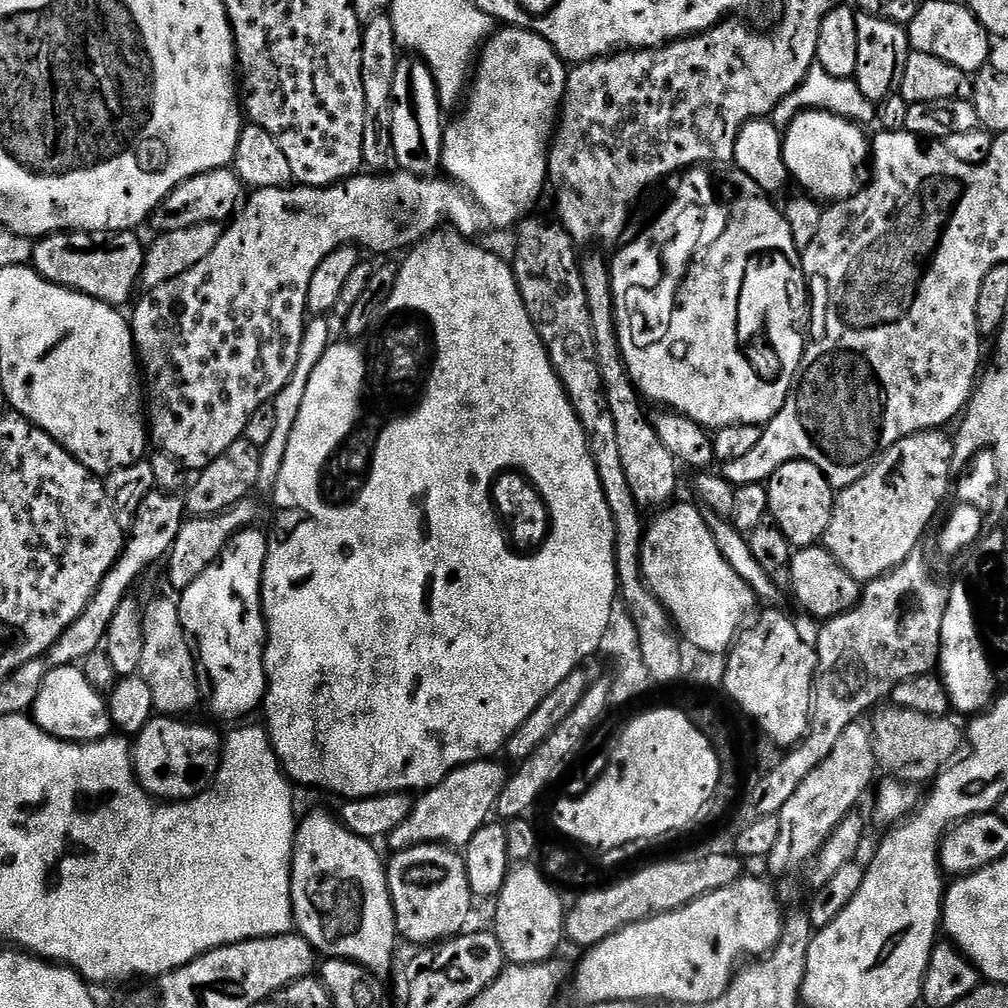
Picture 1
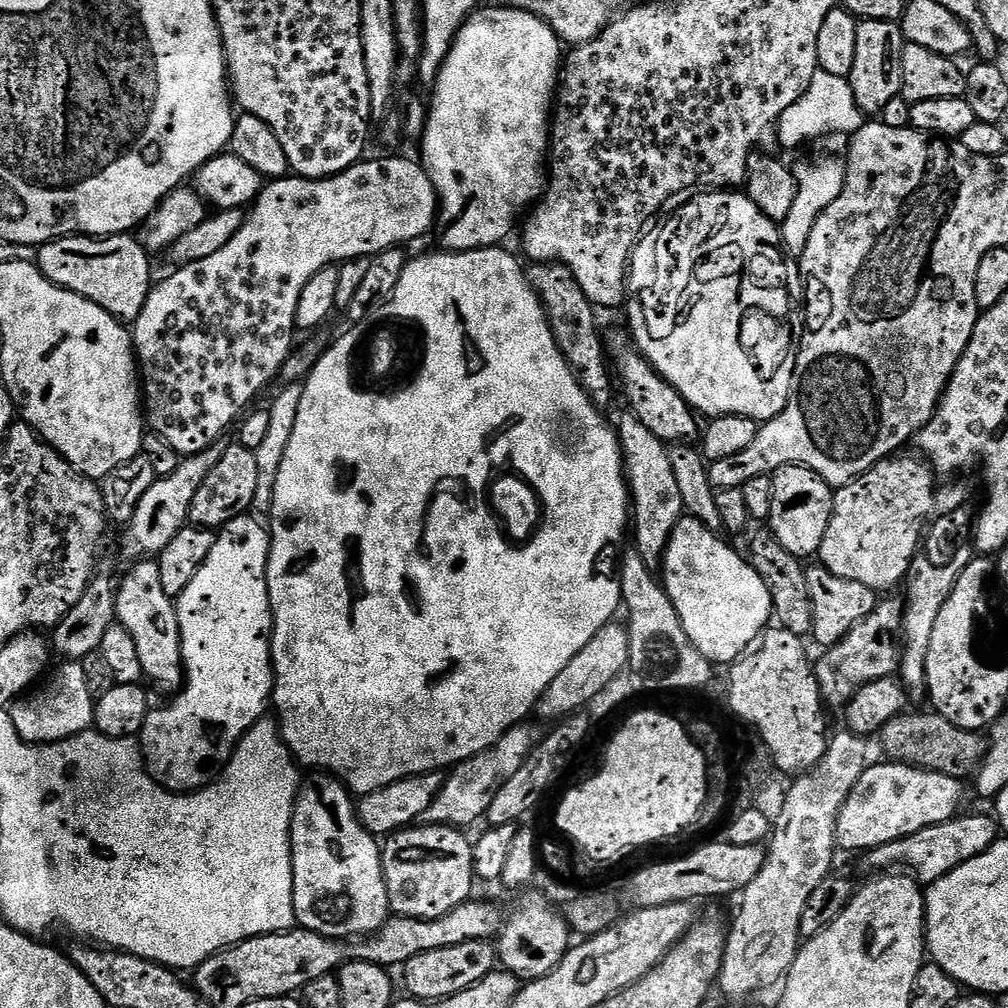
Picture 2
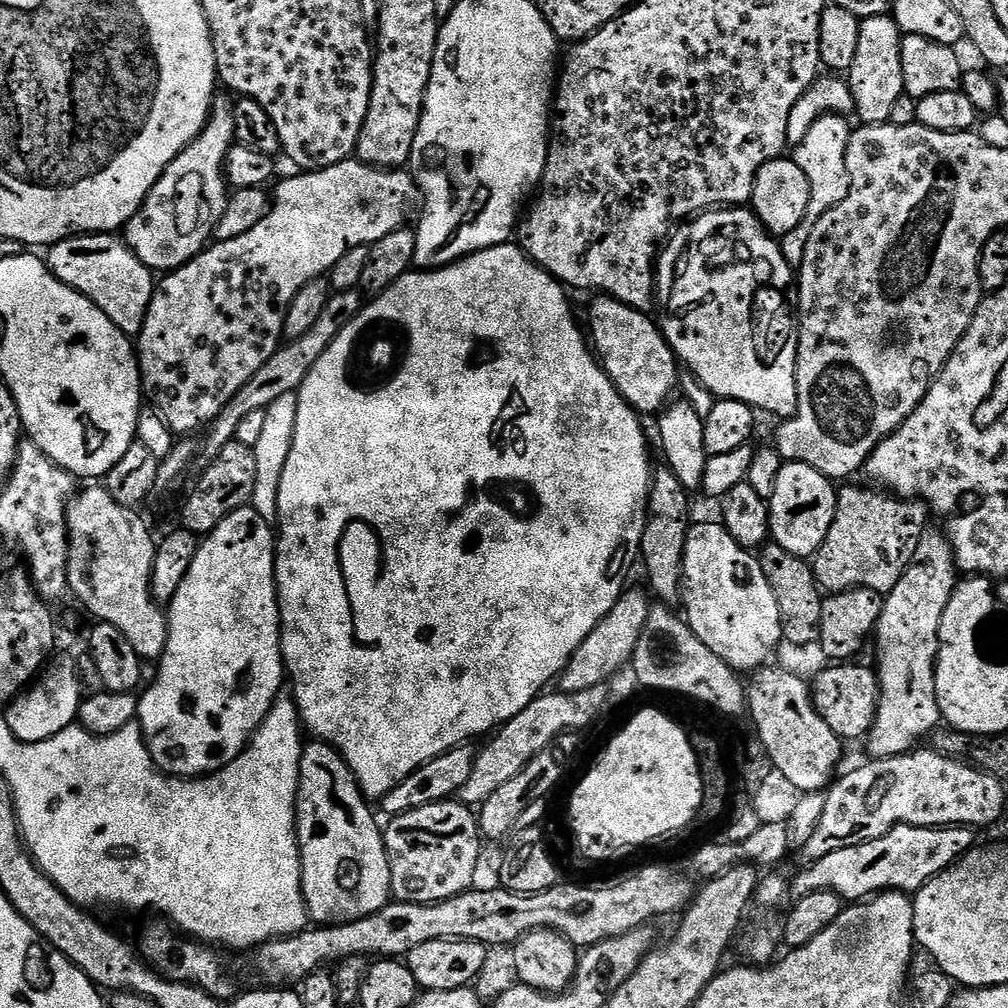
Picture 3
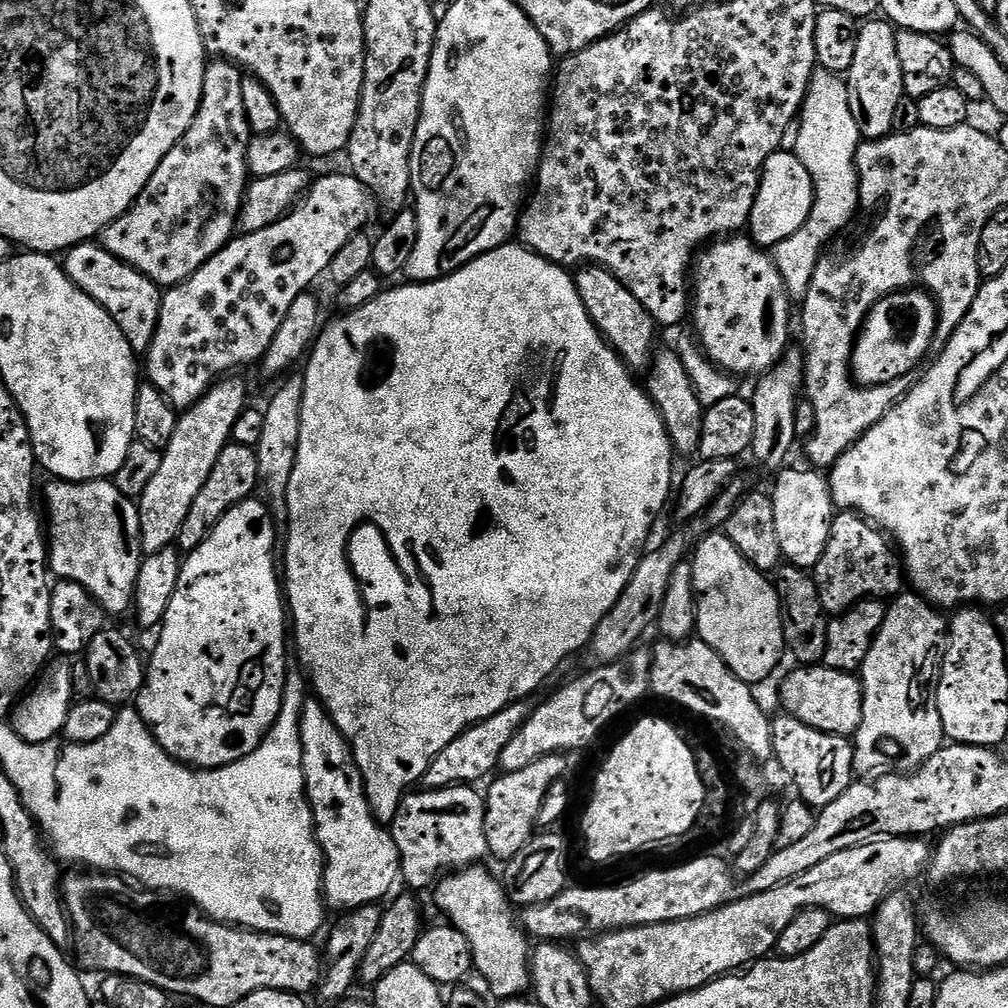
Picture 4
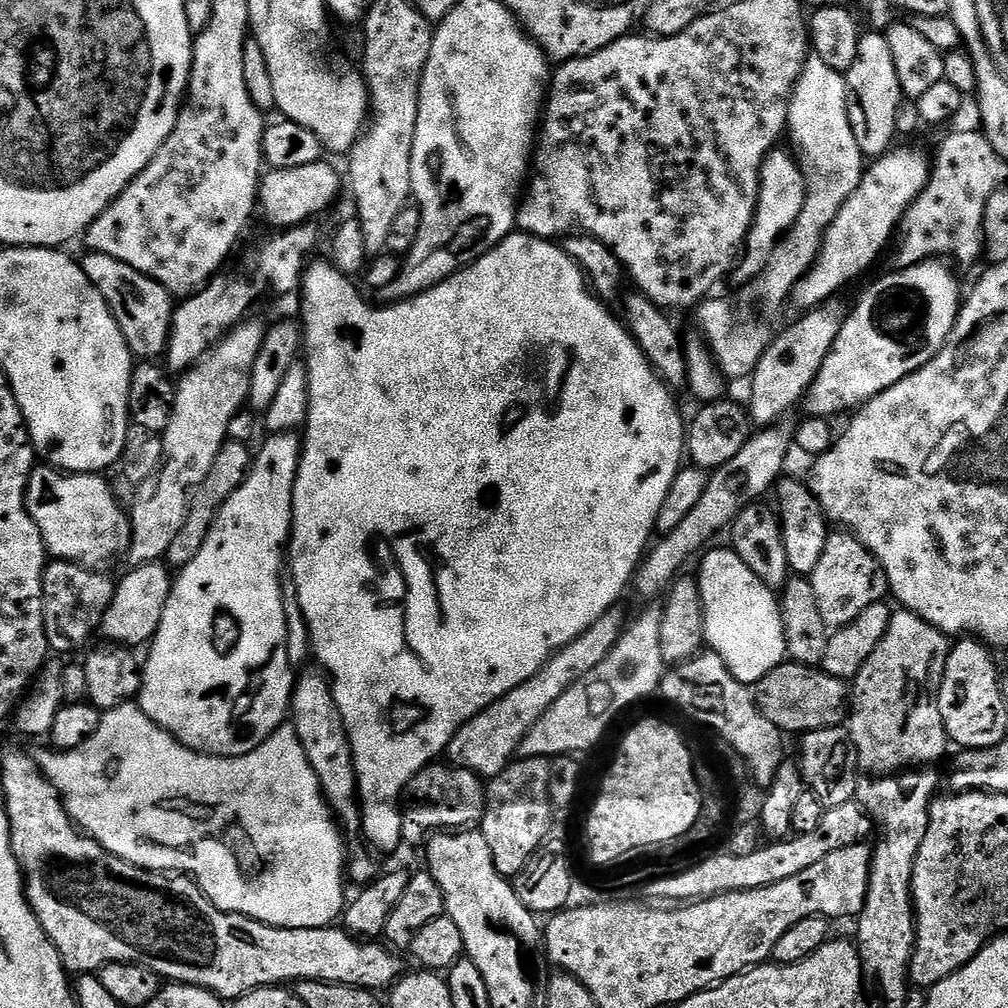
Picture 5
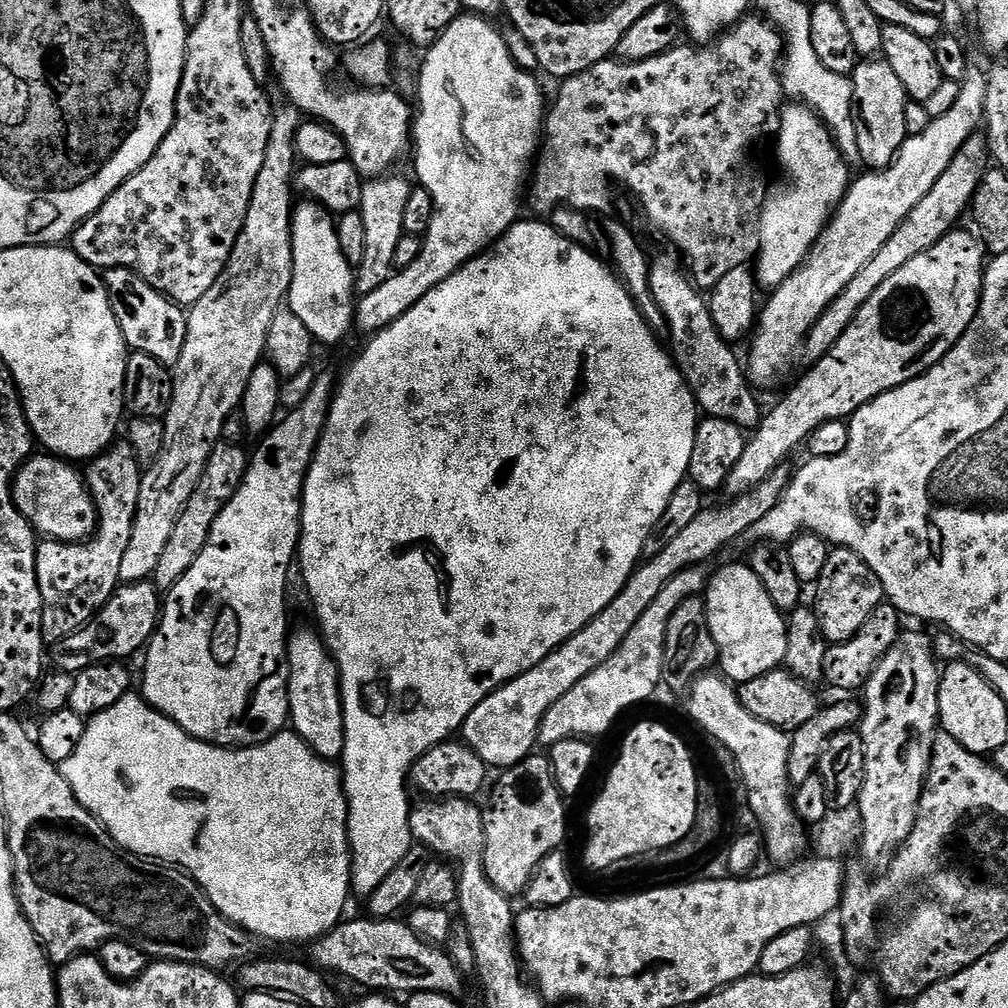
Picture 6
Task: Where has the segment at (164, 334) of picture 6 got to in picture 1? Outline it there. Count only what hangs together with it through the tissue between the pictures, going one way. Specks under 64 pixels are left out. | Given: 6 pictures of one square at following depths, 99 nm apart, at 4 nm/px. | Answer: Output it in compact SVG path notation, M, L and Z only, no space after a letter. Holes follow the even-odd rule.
M135 231L108 232L54 232L35 241L31 267L44 279L61 288L71 288L103 304L124 306L133 299L132 291L140 284L140 272L144 268L145 245L140 245Z

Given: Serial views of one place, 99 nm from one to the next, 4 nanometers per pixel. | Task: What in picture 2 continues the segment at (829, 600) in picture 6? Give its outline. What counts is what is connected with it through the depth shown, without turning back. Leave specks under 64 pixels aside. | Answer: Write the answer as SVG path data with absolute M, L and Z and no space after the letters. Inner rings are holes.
M893 454L886 460L880 460L869 472L835 489L830 526L826 526L826 538L822 538L818 553L819 563L830 570L830 574L838 574L838 578L847 578L850 582L862 582L862 586L870 586L877 594L887 593L884 592L887 588L894 587L899 580L901 583L907 577L912 560L921 547L929 523L932 495L938 487L934 469L927 459L919 455L904 455Z

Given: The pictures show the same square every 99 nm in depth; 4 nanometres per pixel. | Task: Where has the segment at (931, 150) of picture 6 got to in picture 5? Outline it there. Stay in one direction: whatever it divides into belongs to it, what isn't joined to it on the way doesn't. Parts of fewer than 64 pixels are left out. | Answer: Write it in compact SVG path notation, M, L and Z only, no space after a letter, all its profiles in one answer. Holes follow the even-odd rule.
M893 147L882 156L875 157L865 167L862 182L858 182L858 190L846 198L842 210L838 212L838 218L830 224L824 235L822 250L818 254L812 268L798 282L798 286L792 292L791 303L797 304L800 310L818 308L828 303L837 295L836 291L843 286L847 280L860 276L880 256L880 251L888 244L888 239L899 229L906 210L922 194L922 190L928 184L928 173L930 171L930 160L920 152L911 152L908 148Z

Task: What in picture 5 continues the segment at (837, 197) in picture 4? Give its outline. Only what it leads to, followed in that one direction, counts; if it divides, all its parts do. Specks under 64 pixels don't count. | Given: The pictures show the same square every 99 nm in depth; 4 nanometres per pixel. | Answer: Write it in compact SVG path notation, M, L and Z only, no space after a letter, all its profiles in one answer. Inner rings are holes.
M815 54L809 55L804 63L802 74L792 91L792 100L788 104L787 131L790 136L792 132L791 147L802 161L808 193L806 202L802 202L802 214L798 214L794 226L774 246L774 254L770 254L766 270L762 270L760 277L750 285L752 304L760 316L748 312L736 324L735 306L728 300L716 300L717 298L704 300L694 312L700 319L699 331L712 349L716 364L729 381L740 380L743 376L744 379L751 377L762 354L776 337L781 323L780 315L783 314L784 307L789 307L793 290L811 270L822 250L826 230L834 222L834 218L838 218L838 212L842 210L846 198L850 198L850 194L858 190L858 182L862 182L864 177L866 158L850 126L848 81L845 73L830 70L830 66L826 66L826 62L822 62L822 58Z

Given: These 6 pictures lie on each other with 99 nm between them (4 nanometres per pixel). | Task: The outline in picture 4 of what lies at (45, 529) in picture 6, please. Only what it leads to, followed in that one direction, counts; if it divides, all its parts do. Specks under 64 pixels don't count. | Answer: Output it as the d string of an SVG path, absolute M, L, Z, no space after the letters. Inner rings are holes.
M111 479L102 480L57 480L44 488L44 504L48 507L46 516L46 543L48 546L48 567L53 577L69 580L82 586L99 602L109 617L120 616L131 609L136 595L140 561L146 553L140 545L140 509L131 496L124 496Z

